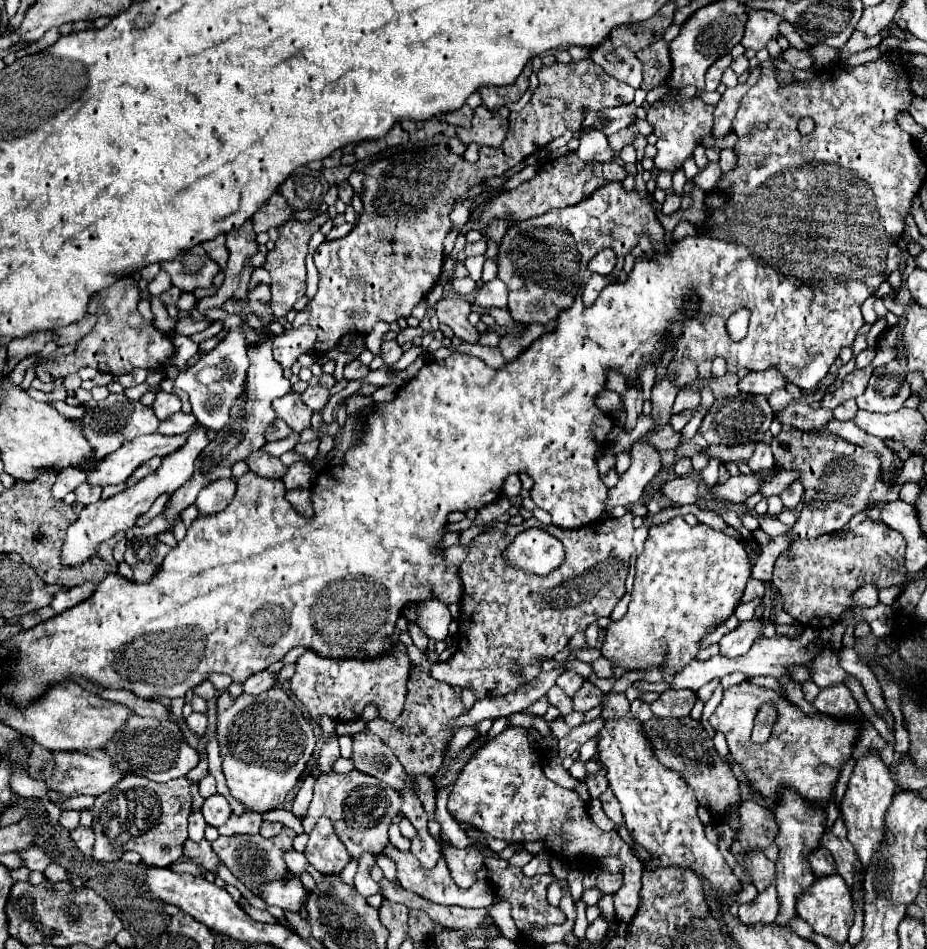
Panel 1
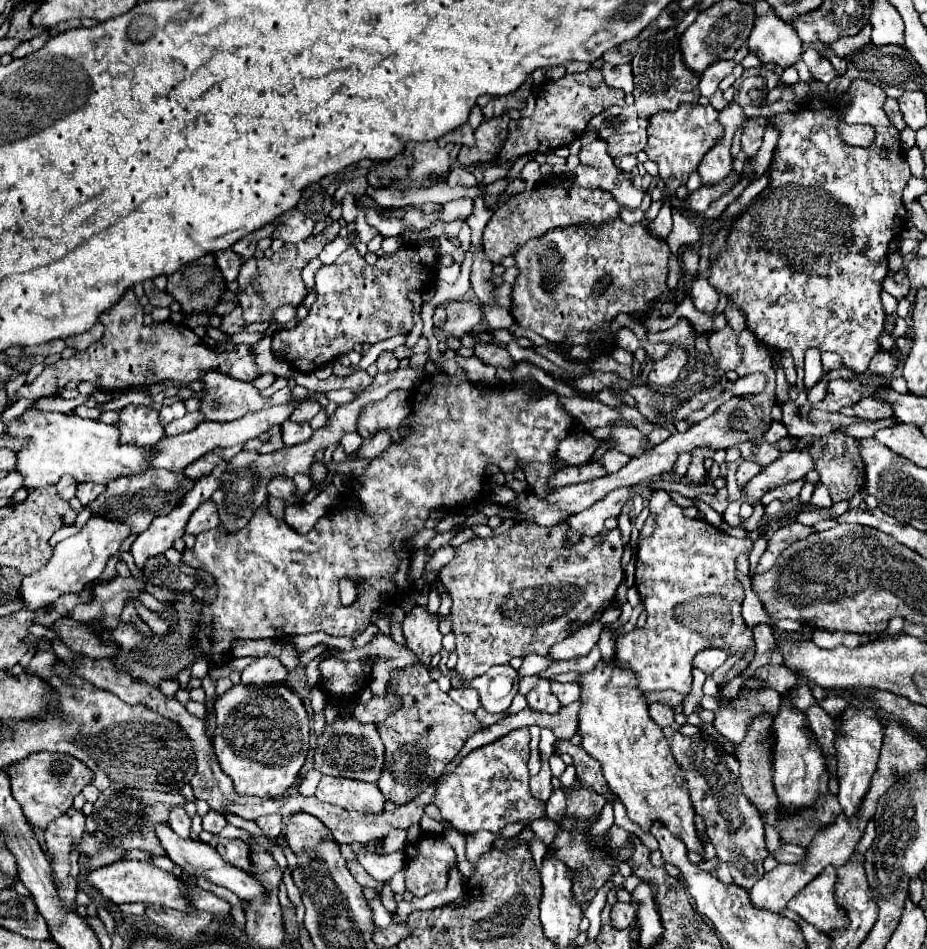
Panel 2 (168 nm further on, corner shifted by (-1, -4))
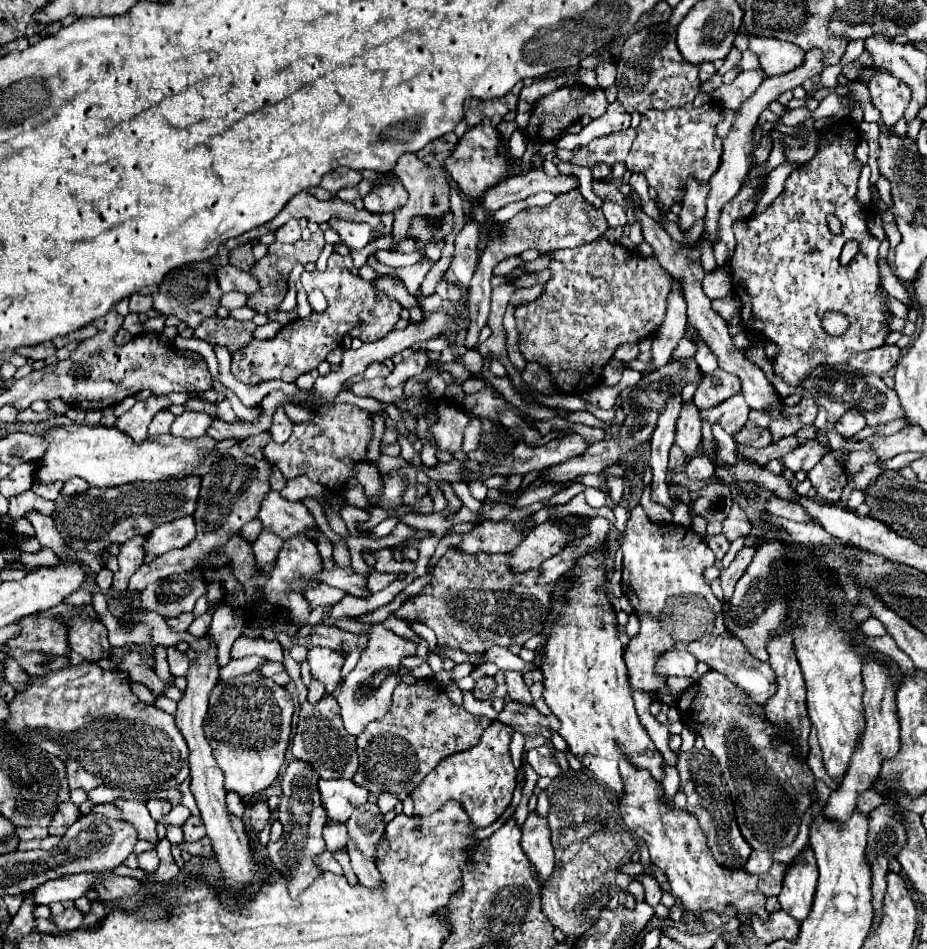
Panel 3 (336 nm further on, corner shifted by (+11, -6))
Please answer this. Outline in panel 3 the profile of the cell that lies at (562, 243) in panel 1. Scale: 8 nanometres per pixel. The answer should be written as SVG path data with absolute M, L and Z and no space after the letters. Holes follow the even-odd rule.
M600 239L600 241L594 241L592 245L584 245L580 249L562 249L562 251L556 251L552 253L554 259L550 263L550 269L554 273L554 277L546 283L546 289L542 293L542 297L534 299L532 303L528 305L520 305L516 307L516 325L520 329L520 351L524 355L526 361L536 361L540 363L542 367L546 367L550 371L550 377L554 381L554 385L558 387L560 393L566 393L566 395L580 395L582 391L590 389L590 387L596 387L602 383L602 371L604 365L614 357L616 349L624 343L638 343L642 339L646 339L648 335L654 335L656 329L660 327L662 319L664 319L664 309L666 309L666 297L668 297L668 289L670 289L670 283L672 283L672 277L660 267L660 263L652 257L644 259L642 255L632 255L626 247L622 245L616 245L616 243L610 243L606 239Z

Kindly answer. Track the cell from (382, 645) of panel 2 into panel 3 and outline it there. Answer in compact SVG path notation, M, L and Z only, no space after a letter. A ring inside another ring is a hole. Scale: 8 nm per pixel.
M322 621L316 623L312 627L310 633L310 643L318 645L318 647L330 647L330 649L344 649L344 651L352 651L356 647L364 649L364 645L368 645L366 637L356 637L350 633L344 633L332 625L324 625Z

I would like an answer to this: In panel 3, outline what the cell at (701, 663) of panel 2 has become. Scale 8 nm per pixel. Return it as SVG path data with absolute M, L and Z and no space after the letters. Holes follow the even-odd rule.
M668 649L656 661L658 677L692 677L696 671L696 659L686 649Z

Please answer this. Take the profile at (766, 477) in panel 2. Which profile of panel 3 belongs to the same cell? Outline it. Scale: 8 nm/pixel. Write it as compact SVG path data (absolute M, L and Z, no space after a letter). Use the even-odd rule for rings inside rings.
M814 439L814 441L806 441L804 445L796 447L792 453L782 457L782 461L784 461L784 467L794 473L800 469L810 471L828 453L830 453L830 445Z

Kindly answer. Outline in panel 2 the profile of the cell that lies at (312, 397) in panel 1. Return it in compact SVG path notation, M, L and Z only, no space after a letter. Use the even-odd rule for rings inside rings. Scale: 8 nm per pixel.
M302 399L296 407L294 407L294 411L292 411L292 421L310 421L318 411L320 411L322 407L320 407L320 403L318 401L314 401L314 399Z

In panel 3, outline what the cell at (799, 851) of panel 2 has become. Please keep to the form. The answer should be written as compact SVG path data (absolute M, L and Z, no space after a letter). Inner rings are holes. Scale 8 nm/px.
M752 851L744 863L744 871L750 875L766 875L772 867L772 855L764 851Z

